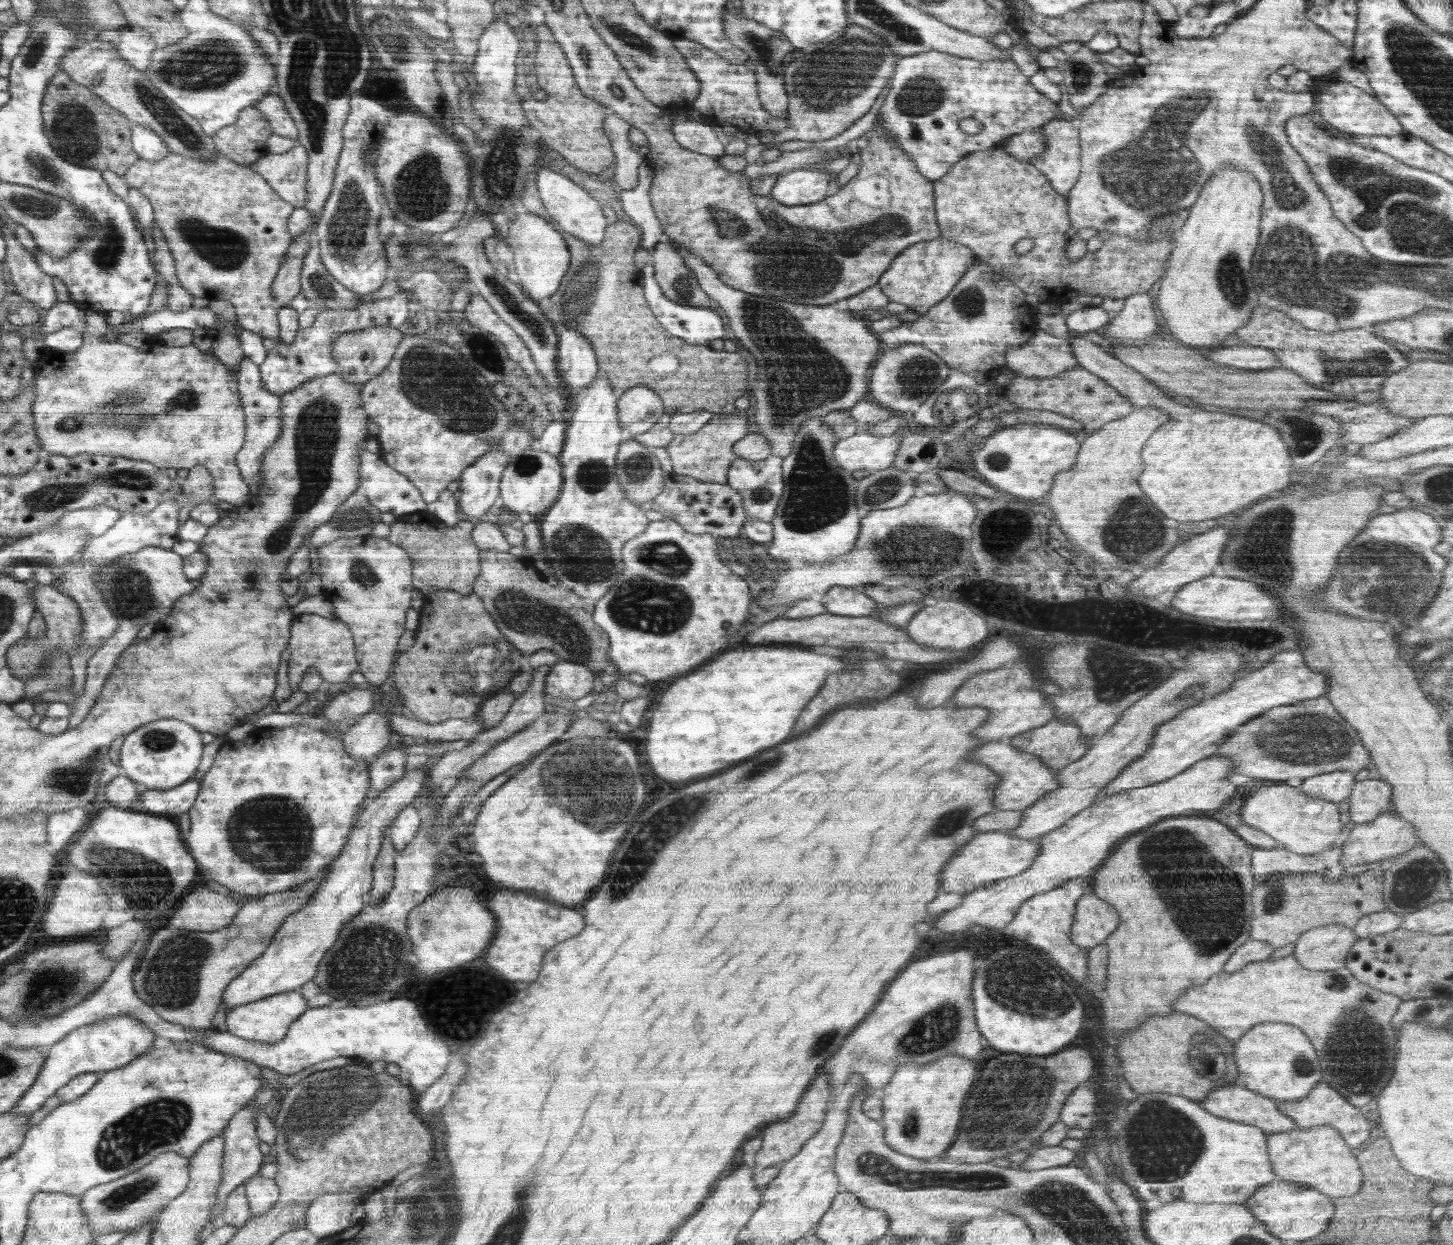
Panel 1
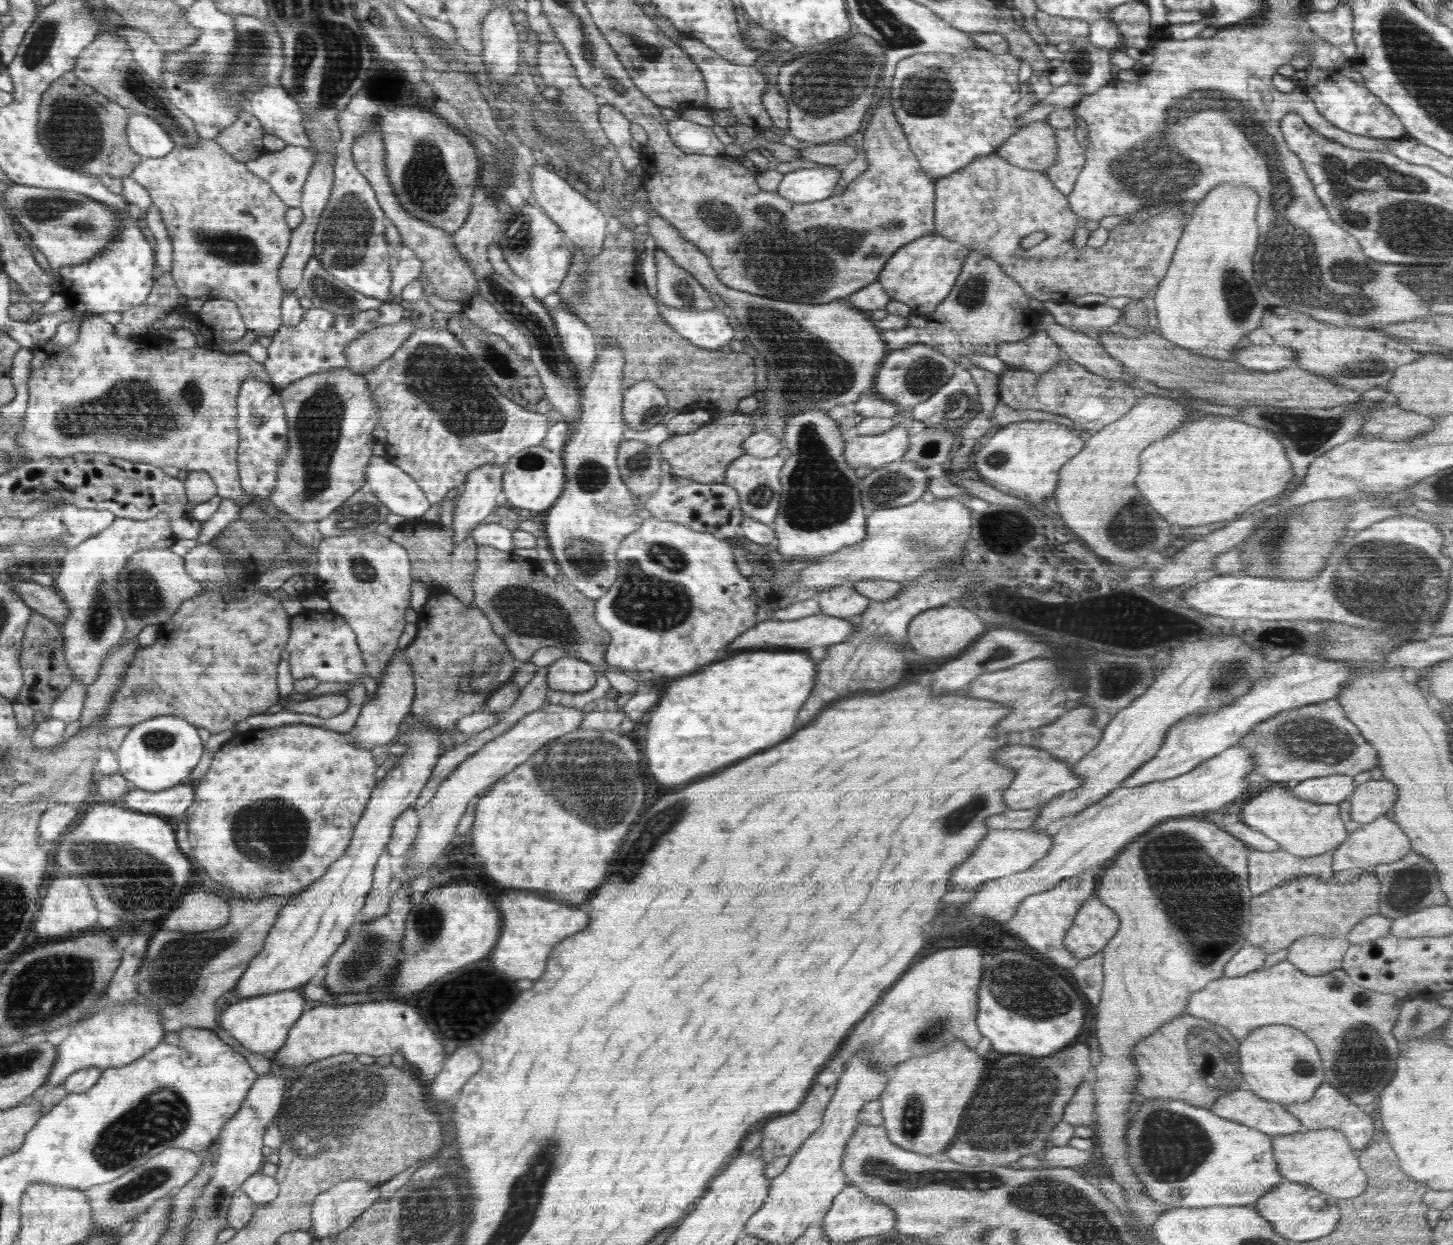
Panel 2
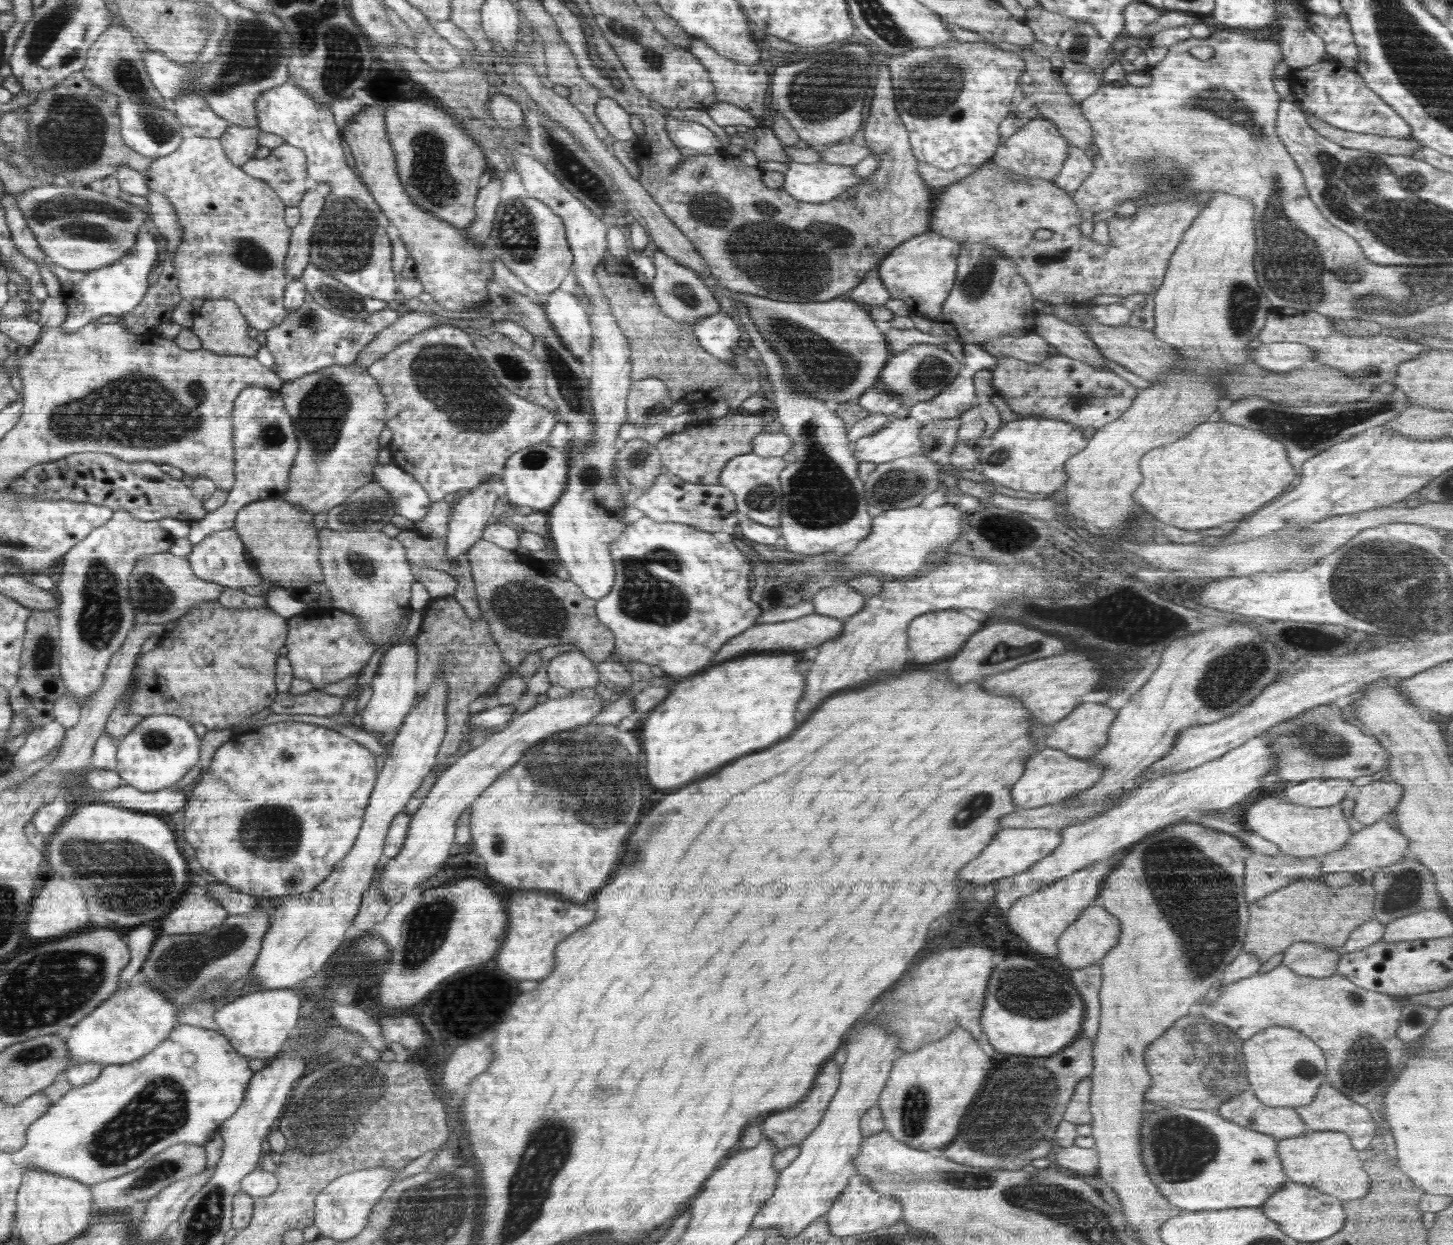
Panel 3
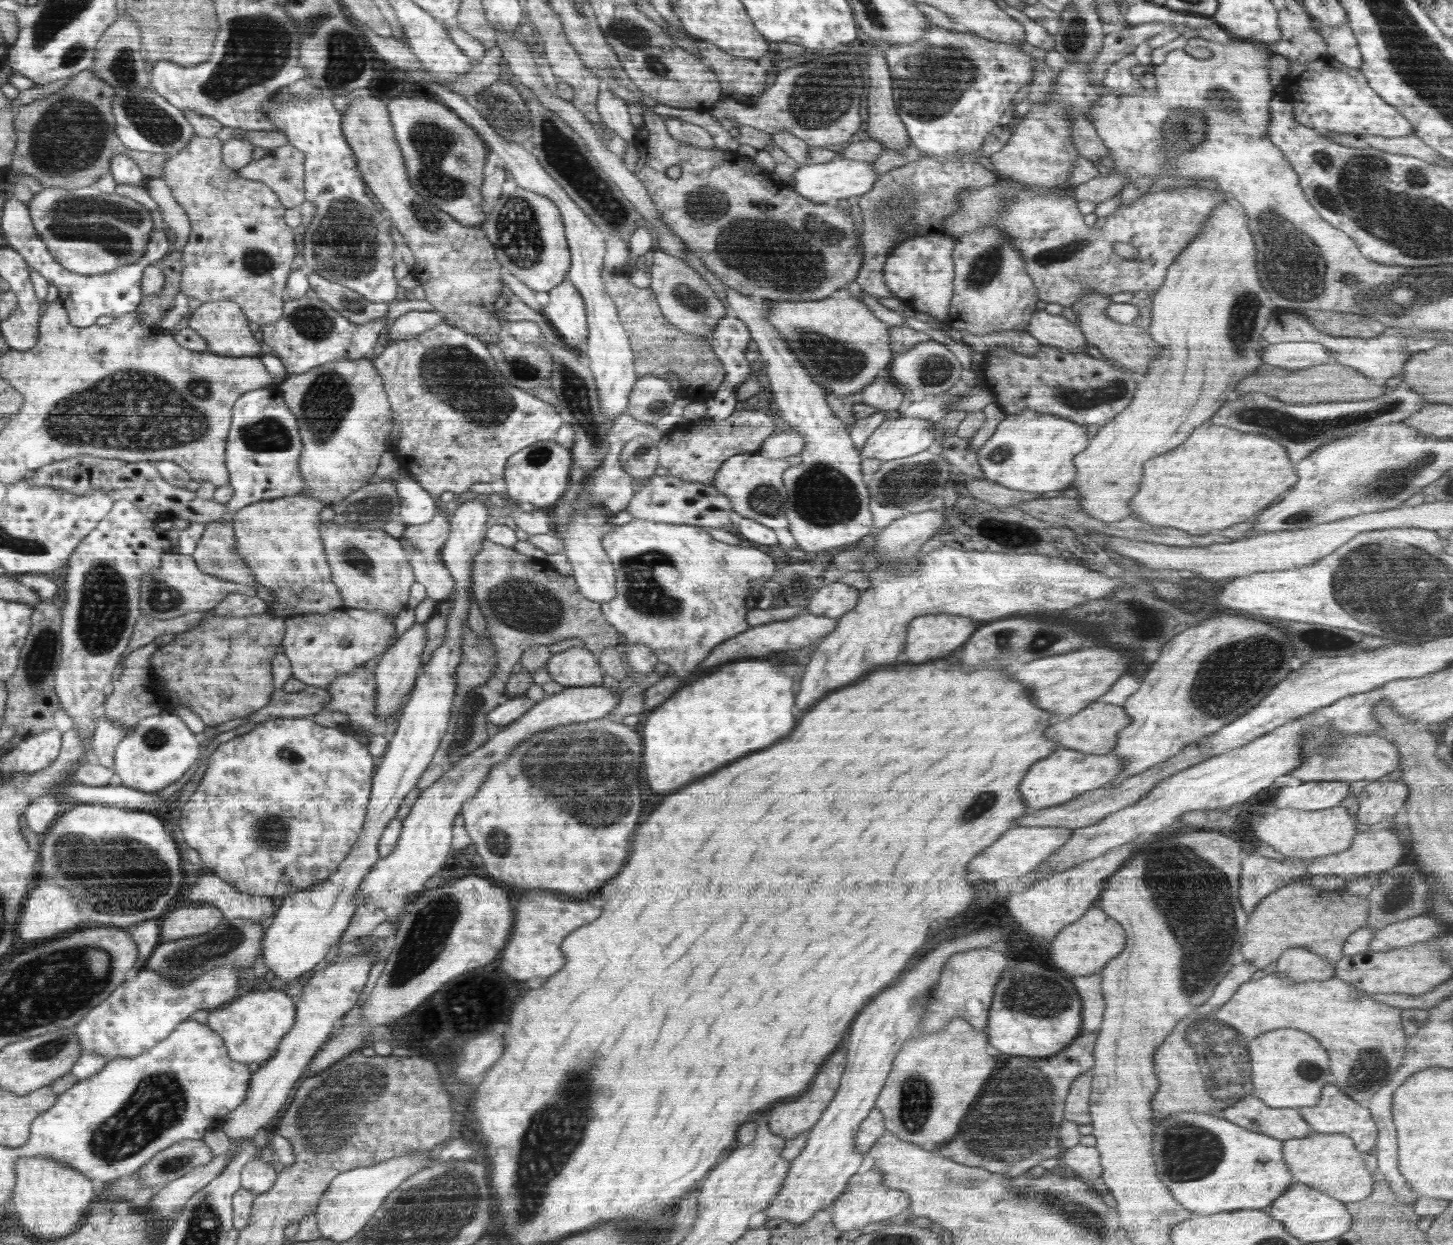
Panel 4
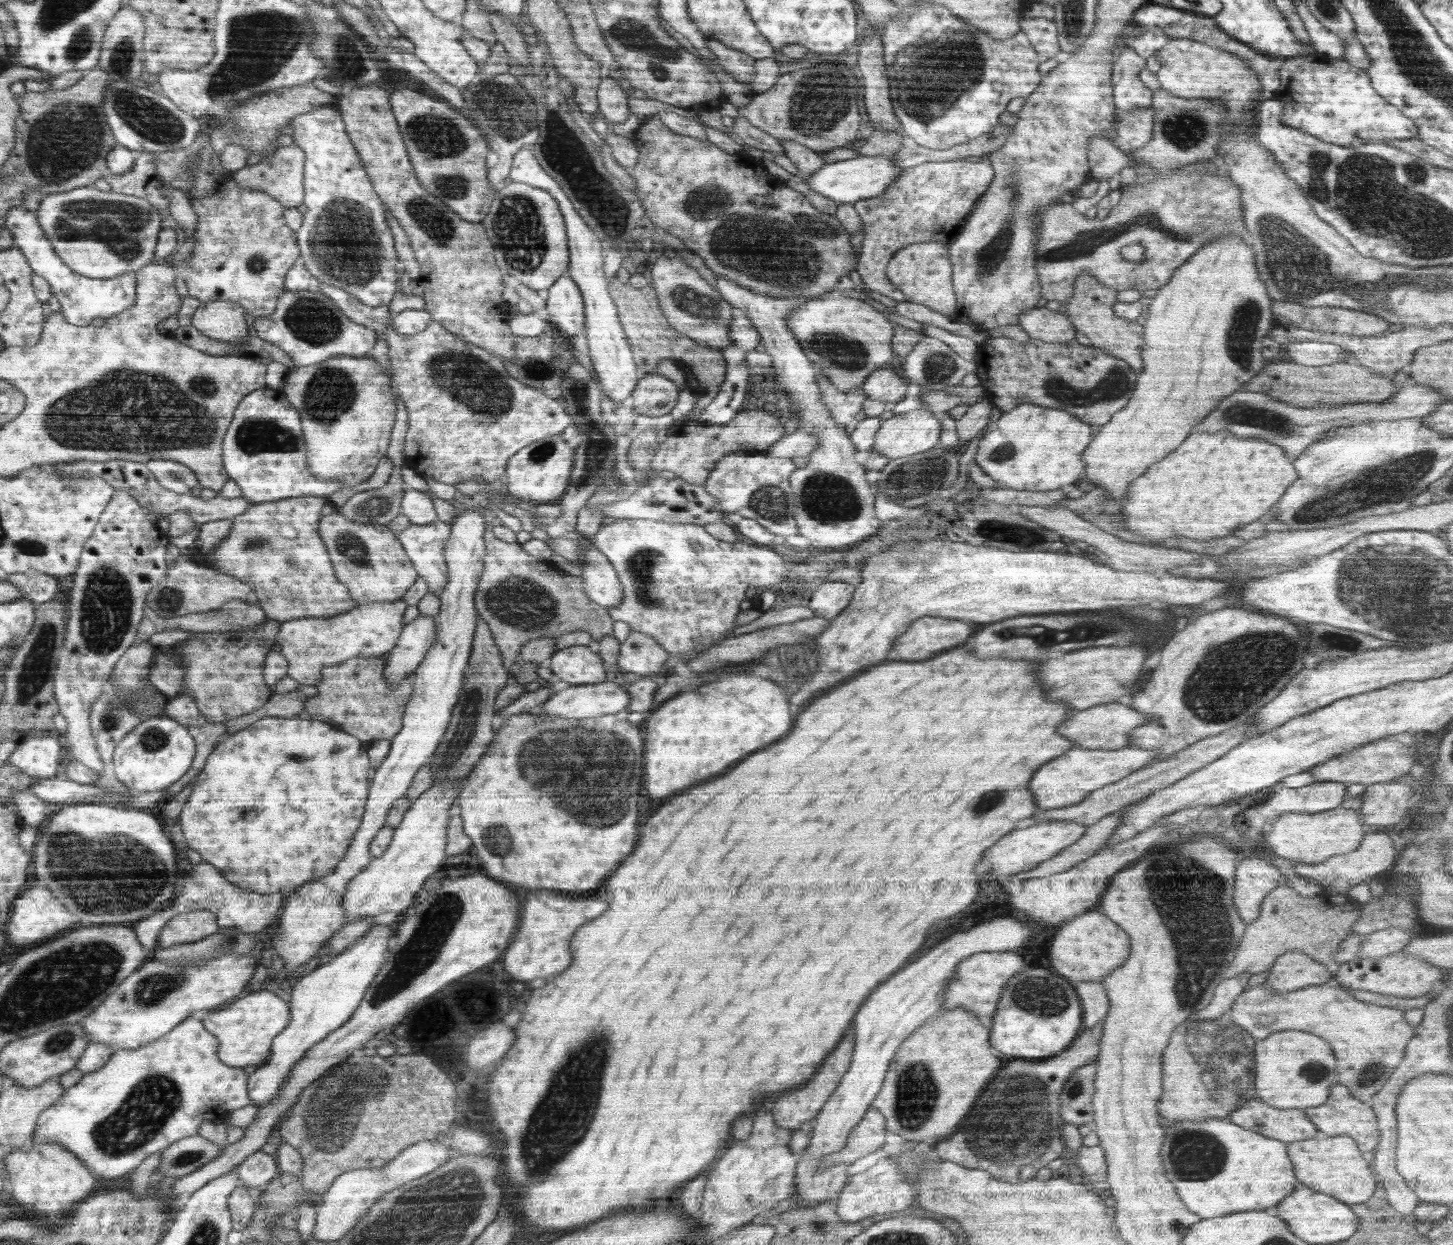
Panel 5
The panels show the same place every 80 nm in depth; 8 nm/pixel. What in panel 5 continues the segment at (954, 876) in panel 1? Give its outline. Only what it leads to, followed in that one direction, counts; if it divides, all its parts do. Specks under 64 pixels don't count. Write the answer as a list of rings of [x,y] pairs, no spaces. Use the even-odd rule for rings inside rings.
[[[1054,820],[1025,829],[1014,829],[1002,836],[994,846],[986,849],[981,862],[988,862],[989,872],[992,876],[996,876],[997,880],[1030,871],[1074,844],[1085,833],[1086,828],[1085,824],[1070,820]]]

